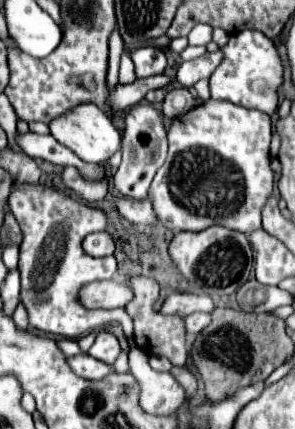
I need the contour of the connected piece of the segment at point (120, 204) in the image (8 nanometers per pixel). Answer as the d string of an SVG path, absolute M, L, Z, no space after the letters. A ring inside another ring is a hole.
M118 197L116 199L116 207L122 213L122 217L126 217L130 223L134 223L136 227L146 227L146 225L154 225L158 223L158 217L154 215L154 207L150 203L150 197L144 201L136 201L136 199L128 199L128 197Z

